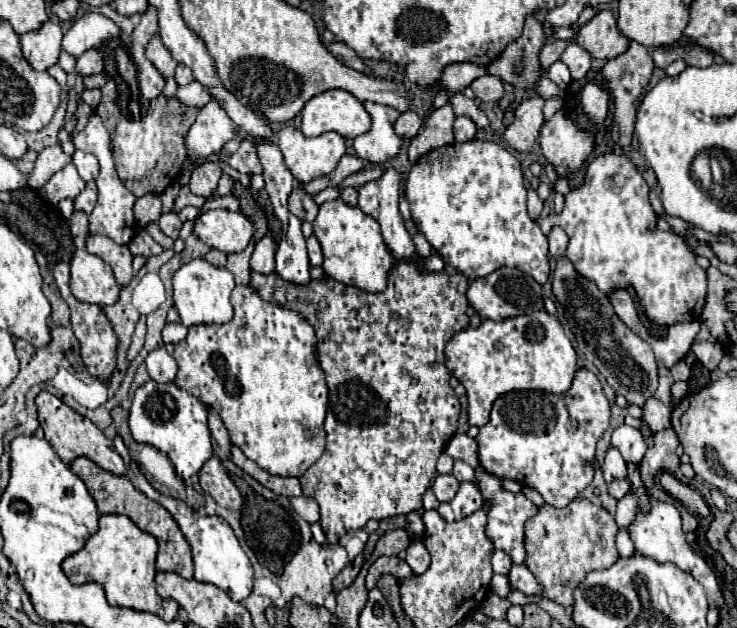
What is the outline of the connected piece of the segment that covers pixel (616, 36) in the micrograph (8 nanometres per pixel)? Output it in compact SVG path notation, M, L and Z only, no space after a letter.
M601 10L585 26L581 26L577 44L585 48L593 58L611 60L627 50L629 40L617 30L617 20L611 10Z

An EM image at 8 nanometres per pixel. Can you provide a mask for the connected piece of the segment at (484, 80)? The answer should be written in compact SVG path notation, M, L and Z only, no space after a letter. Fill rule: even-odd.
M485 74L477 80L471 82L471 88L479 100L483 102L497 102L503 98L503 82L499 82L499 76L491 76L491 74ZM499 88L501 88L501 94L499 94Z

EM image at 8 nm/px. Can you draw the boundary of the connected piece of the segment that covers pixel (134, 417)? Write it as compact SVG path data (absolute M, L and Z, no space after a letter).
M149 380L135 390L129 408L129 428L135 442L151 444L167 454L171 464L175 466L177 476L185 482L195 478L201 466L213 454L211 434L207 428L207 408L201 404L199 398L195 398L187 390L177 388L173 382L159 384Z

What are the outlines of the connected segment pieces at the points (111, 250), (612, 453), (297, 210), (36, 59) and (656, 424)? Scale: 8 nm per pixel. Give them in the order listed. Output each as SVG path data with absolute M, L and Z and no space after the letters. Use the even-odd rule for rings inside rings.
M89 234L87 236L87 252L99 256L105 264L113 268L115 280L119 286L127 286L133 278L133 256L127 246L115 244L111 238L105 238L103 234Z
M609 448L607 454L605 454L605 460L601 464L601 470L603 470L603 476L605 476L605 482L613 482L613 480L621 480L621 478L627 478L627 464L625 460L621 458L621 452L615 450L615 448Z
M295 182L293 192L289 194L289 210L299 218L299 220L315 220L317 216L317 204L313 202L313 196L301 190L301 186Z
M53 20L43 22L37 30L21 36L21 50L25 60L35 70L47 70L59 62L61 52L61 26Z
M647 398L645 406L643 406L643 422L653 430L653 432L659 432L659 430L665 430L671 426L671 410L661 404L659 400L655 398Z

